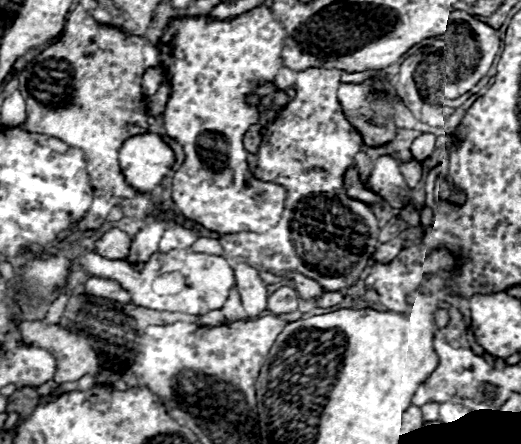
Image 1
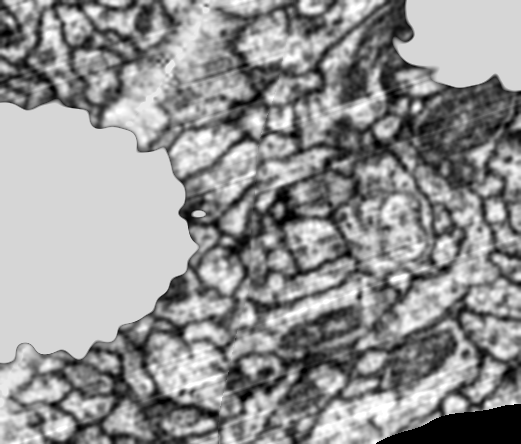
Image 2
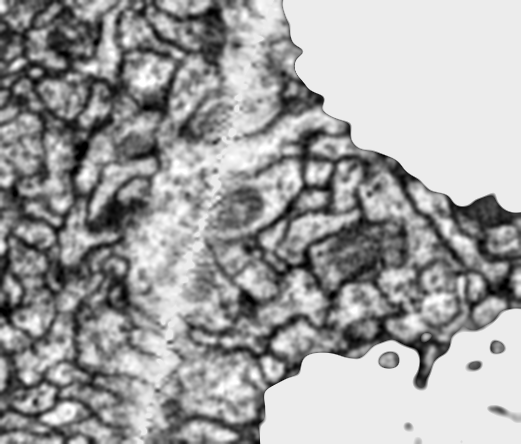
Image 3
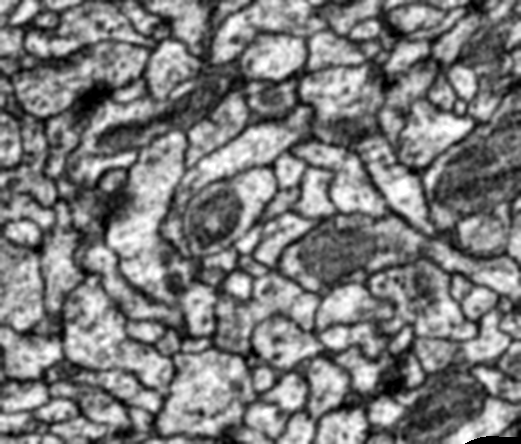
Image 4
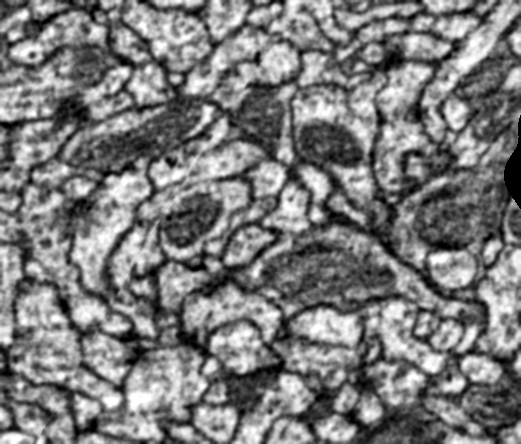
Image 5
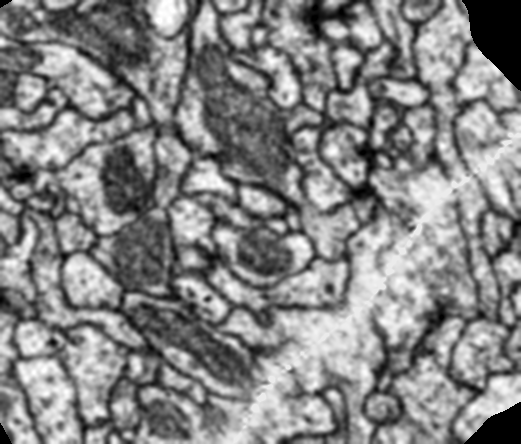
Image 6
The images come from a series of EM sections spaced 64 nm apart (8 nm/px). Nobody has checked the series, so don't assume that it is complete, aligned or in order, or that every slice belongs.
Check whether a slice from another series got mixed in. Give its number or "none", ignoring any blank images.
1

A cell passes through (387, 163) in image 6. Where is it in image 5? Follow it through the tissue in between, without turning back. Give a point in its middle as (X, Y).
(212, 364)

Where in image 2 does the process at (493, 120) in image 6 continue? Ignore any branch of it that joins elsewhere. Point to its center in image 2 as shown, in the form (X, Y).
(227, 403)

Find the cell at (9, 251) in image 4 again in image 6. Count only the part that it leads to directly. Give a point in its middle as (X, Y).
(421, 438)

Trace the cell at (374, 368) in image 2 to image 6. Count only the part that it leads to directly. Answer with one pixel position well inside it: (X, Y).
(364, 28)

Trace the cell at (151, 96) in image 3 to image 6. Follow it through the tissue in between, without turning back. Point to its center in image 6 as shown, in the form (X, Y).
(174, 427)

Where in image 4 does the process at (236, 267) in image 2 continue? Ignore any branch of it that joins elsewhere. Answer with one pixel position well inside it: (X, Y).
(238, 284)

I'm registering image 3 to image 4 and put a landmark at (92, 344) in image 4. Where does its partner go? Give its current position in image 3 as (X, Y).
(101, 351)

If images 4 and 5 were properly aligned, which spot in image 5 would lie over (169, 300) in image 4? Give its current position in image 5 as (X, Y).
(135, 296)

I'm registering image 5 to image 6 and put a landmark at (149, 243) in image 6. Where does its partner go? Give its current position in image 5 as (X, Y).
(264, 129)

